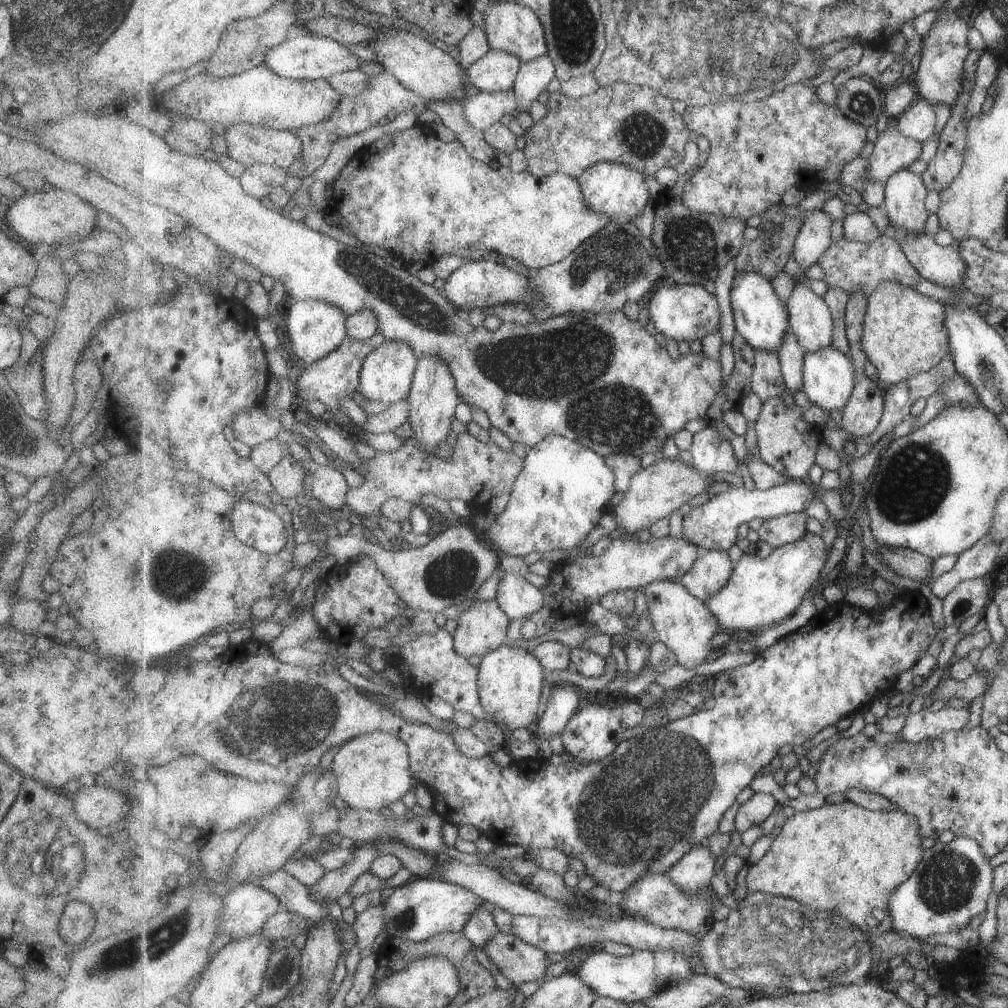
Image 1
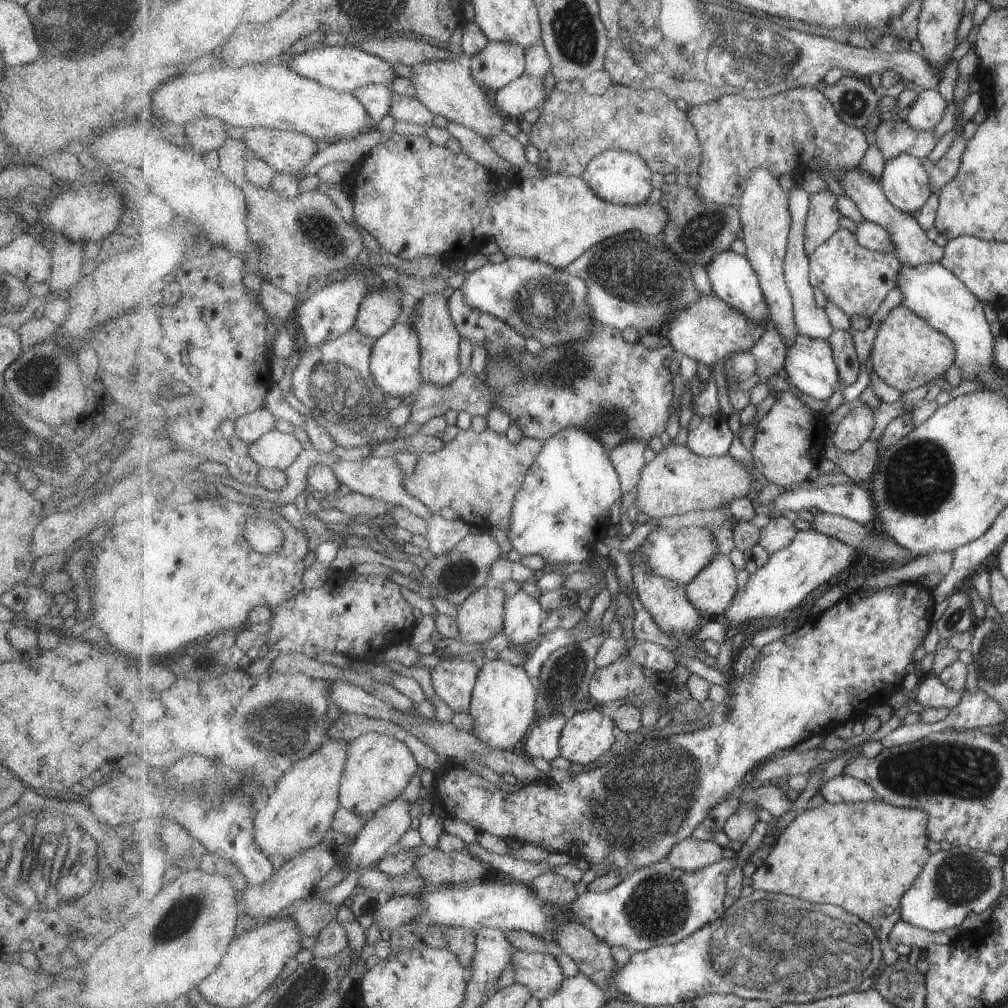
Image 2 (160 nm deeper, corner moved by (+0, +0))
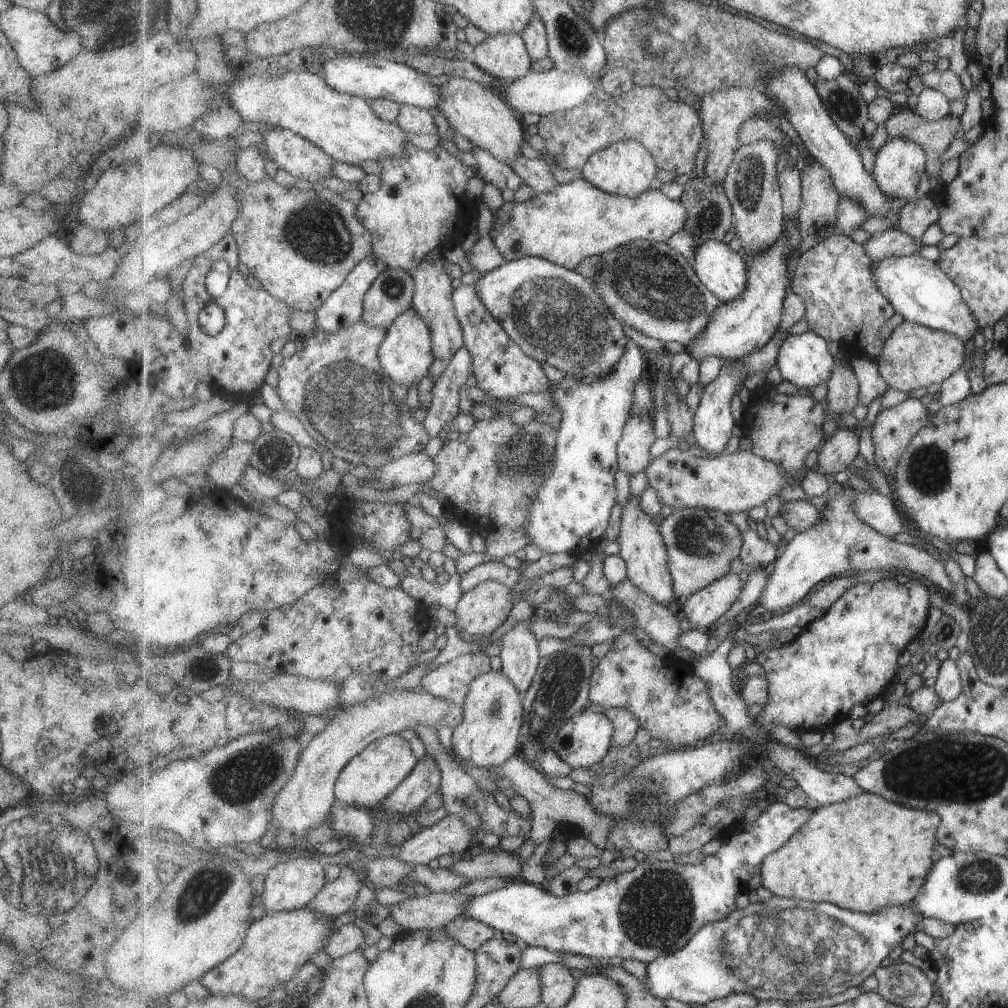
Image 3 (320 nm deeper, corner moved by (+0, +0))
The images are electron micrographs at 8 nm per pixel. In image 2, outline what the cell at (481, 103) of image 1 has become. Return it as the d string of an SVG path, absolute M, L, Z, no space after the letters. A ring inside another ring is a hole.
M524 74L500 91L492 93L492 96L501 114L509 118L522 117L535 107L543 106L552 92L553 90L550 94L545 92L543 79Z

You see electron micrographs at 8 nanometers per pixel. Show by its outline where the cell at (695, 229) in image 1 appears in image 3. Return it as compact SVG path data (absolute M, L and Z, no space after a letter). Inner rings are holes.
M705 170L685 183L680 201L689 212L688 221L683 229L688 232L689 236L697 239L698 246L710 240L721 241L725 238L727 231L734 228L733 205L727 196L725 187L716 183Z

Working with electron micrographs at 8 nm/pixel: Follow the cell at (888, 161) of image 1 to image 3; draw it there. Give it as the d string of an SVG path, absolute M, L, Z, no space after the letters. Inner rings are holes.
M903 110L893 114L885 123L890 138L906 138L923 145L927 164L925 172L930 178L941 178L943 150L949 146L955 132L959 130L959 120L950 114L936 121L921 116L917 110Z

